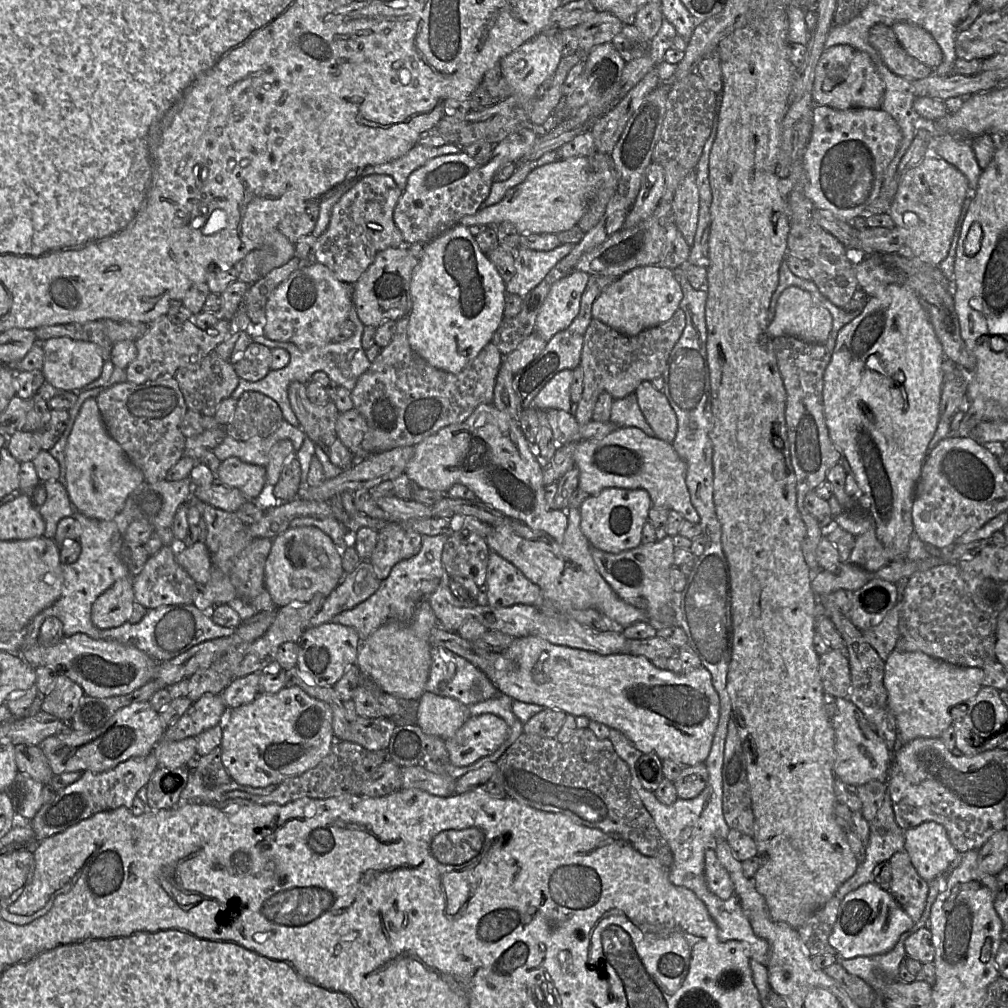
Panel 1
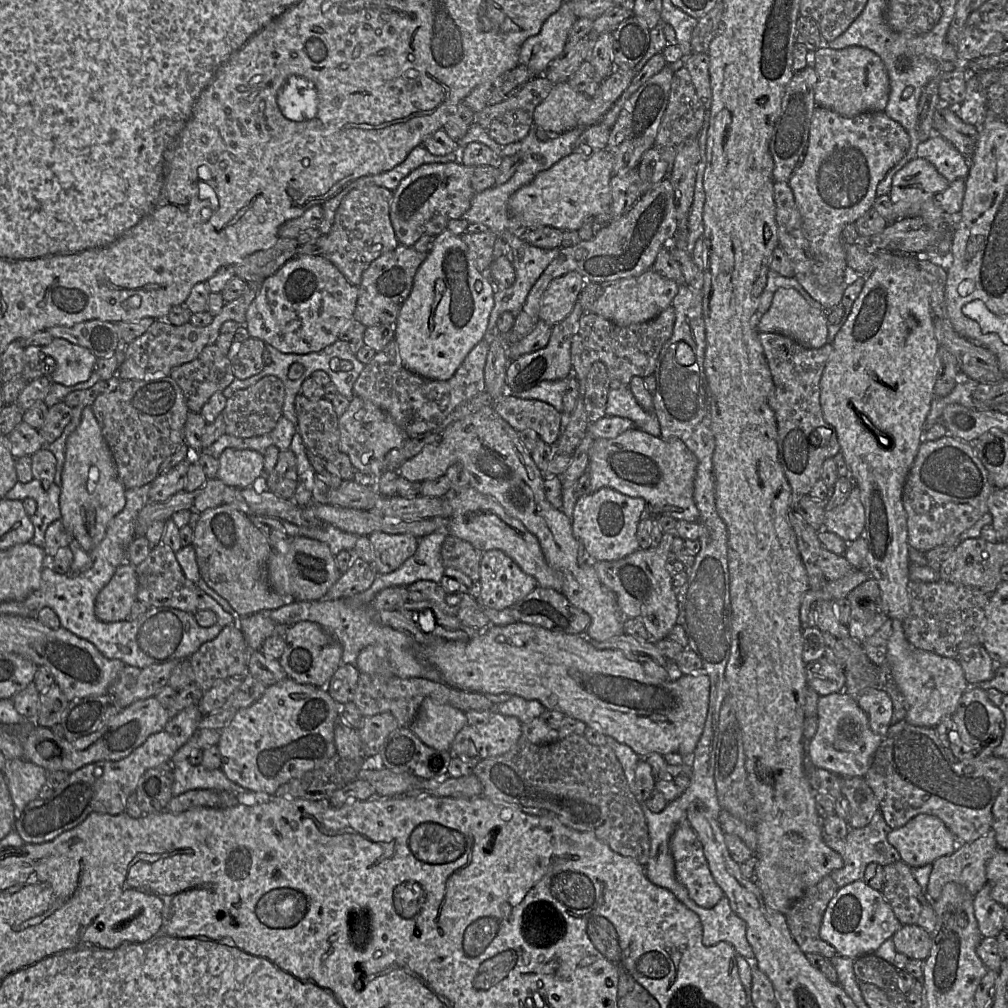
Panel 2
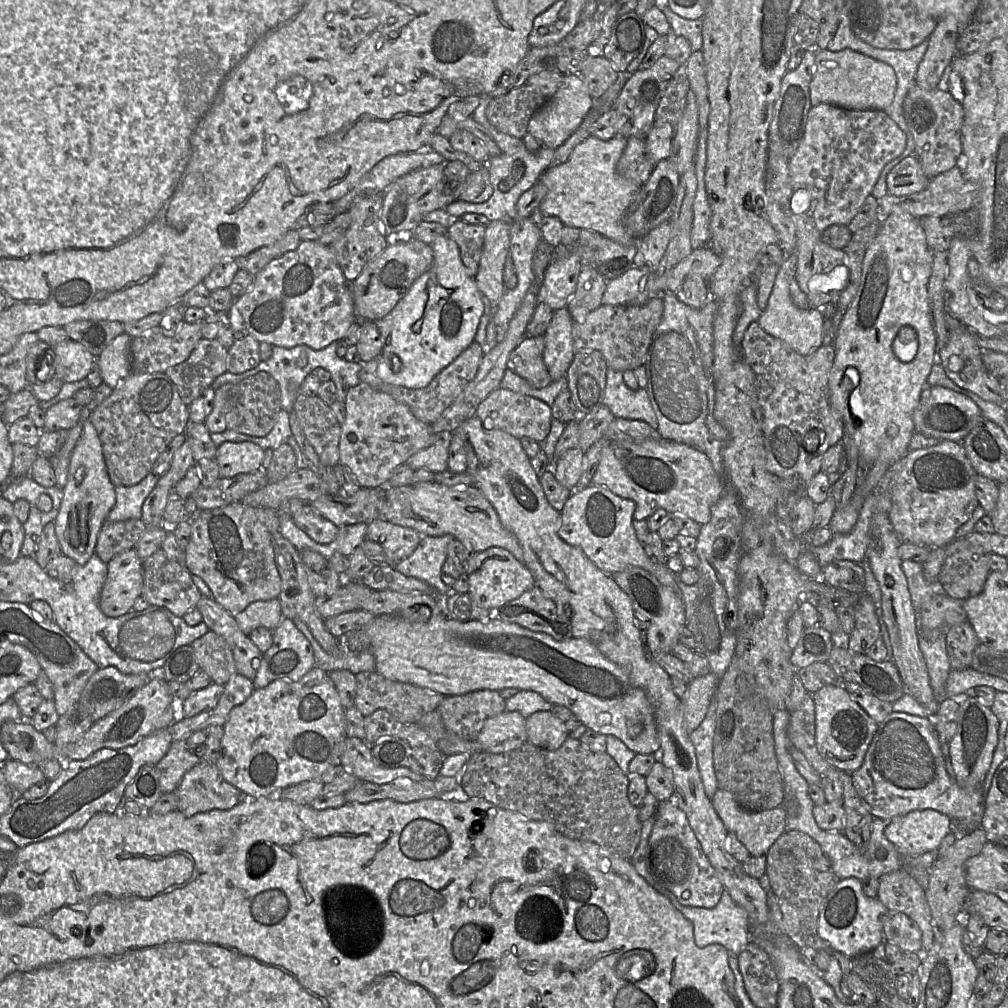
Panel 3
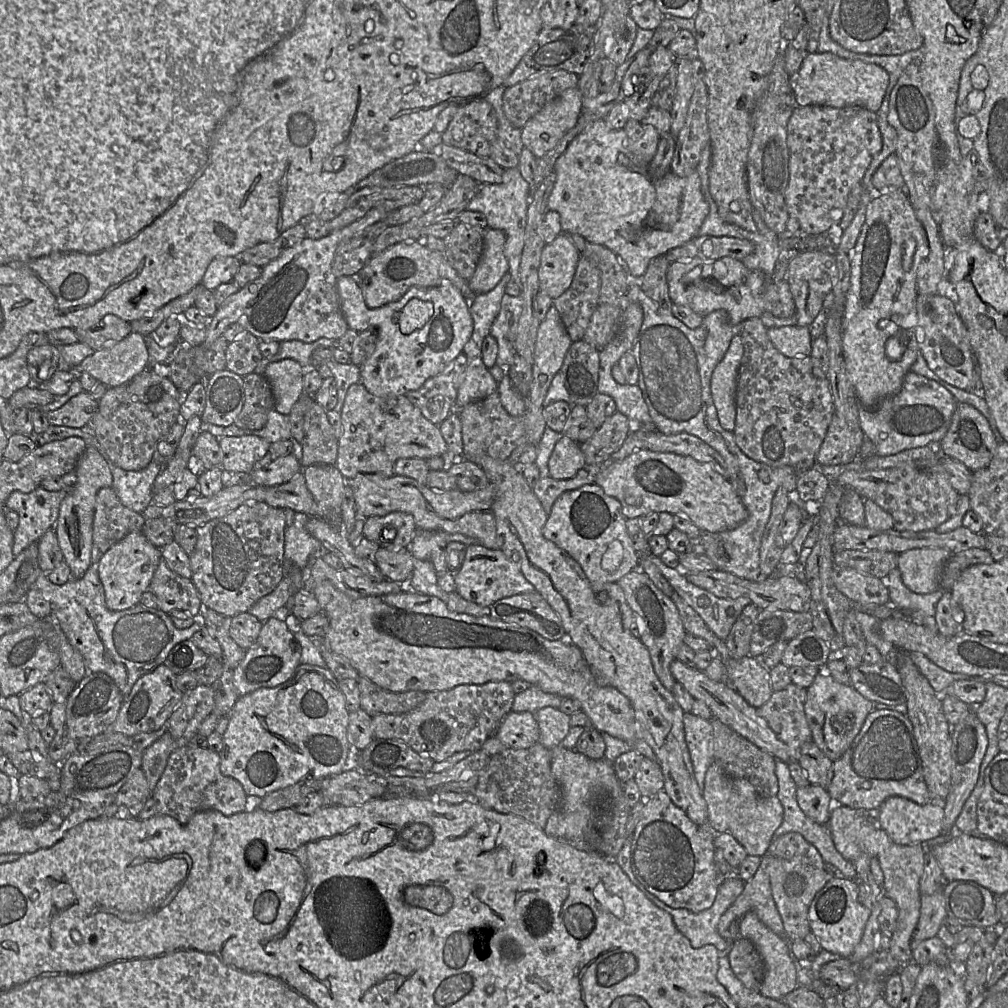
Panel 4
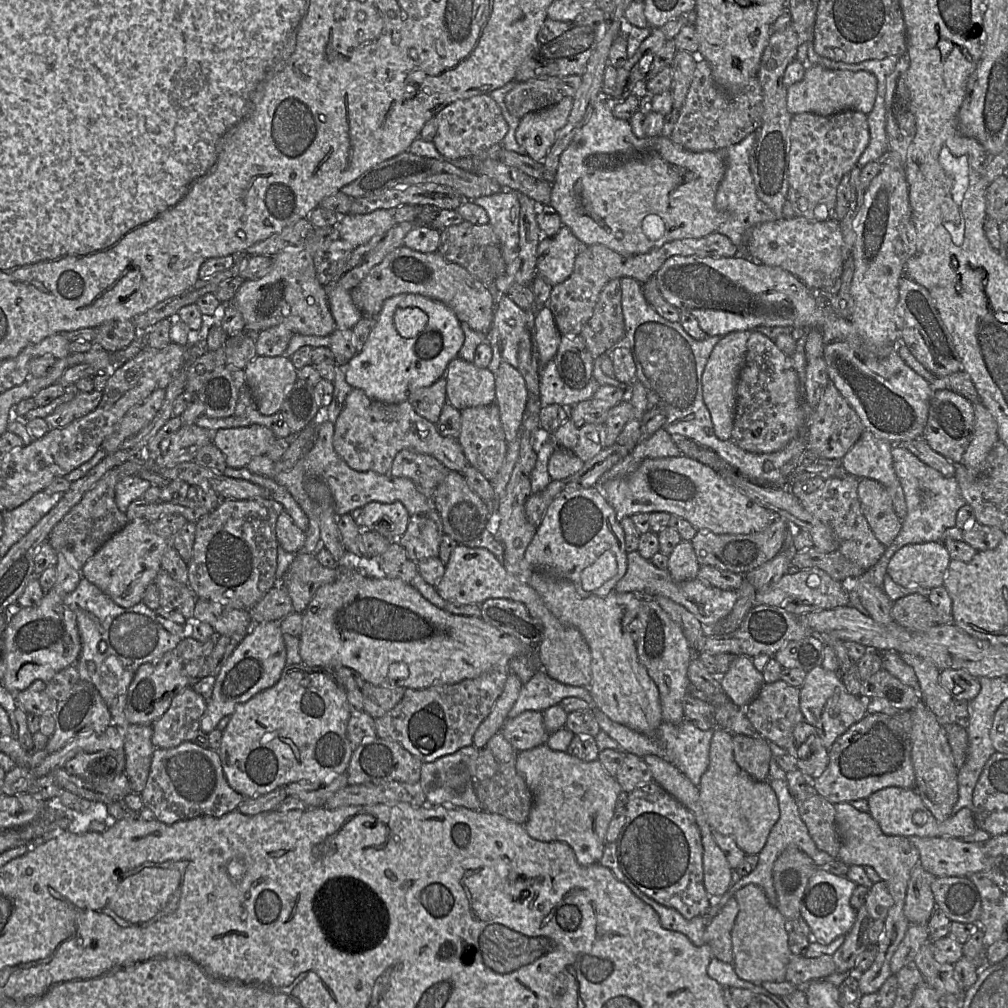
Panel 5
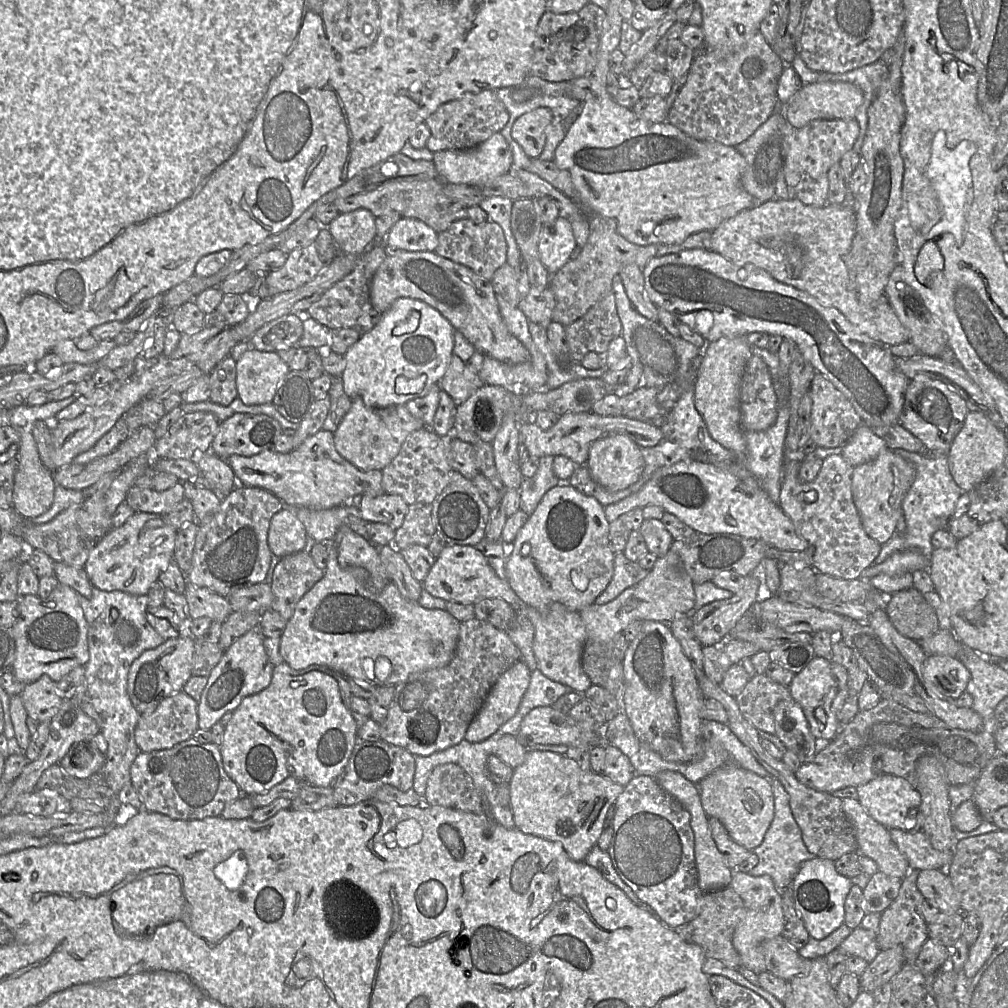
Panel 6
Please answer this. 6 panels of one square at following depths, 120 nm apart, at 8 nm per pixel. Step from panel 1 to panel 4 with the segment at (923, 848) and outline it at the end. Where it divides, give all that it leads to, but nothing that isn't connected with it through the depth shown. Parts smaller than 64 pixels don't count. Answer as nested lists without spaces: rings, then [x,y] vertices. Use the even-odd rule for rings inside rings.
[[[891,796],[878,810],[879,826],[896,844],[922,844],[943,833],[942,803],[921,805],[902,796]]]

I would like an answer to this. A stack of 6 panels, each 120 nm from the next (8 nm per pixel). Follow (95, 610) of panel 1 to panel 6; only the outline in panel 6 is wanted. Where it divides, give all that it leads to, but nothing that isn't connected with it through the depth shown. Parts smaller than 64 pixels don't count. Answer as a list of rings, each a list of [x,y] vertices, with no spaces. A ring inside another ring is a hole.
[[[135,512],[124,524],[113,528],[97,543],[83,568],[93,587],[146,595],[160,573],[174,561],[176,535],[177,530],[165,521],[164,516]]]

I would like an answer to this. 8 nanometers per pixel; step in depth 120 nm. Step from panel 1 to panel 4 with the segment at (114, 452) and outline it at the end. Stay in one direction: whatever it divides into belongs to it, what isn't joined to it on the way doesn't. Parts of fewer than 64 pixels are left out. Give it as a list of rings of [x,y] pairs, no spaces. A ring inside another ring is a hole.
[[[88,446],[79,458],[75,471],[77,482],[72,489],[67,489],[67,496],[61,503],[59,516],[53,530],[56,532],[64,562],[70,568],[71,579],[80,579],[92,564],[92,524],[96,495],[101,488],[113,486],[113,477],[107,460],[93,446]]]

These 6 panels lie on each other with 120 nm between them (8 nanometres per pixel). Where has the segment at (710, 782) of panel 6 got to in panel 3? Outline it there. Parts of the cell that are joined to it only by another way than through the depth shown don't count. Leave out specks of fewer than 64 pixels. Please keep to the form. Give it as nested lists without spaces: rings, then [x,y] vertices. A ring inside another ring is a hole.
[[[717,789],[711,803],[728,833],[733,833],[751,856],[766,855],[773,843],[786,832],[788,813],[783,806],[761,812],[750,812],[742,808],[730,792],[722,789]]]

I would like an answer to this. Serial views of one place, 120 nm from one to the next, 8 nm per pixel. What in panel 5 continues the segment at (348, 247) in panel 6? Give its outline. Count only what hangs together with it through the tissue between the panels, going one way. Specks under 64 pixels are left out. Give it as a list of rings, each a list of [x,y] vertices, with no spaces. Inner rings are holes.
[[[377,209],[367,214],[345,214],[340,216],[337,230],[340,239],[354,247],[363,245],[374,236],[381,235],[395,225],[393,211]]]

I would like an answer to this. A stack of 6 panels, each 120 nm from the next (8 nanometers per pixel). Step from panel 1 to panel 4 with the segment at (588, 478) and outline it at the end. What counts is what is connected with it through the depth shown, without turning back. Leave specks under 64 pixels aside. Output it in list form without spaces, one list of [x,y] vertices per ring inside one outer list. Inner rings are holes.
[[[638,450],[601,469],[595,484],[621,503],[622,514],[626,519],[644,517],[652,512],[668,512],[686,517],[702,532],[717,533],[736,528],[748,516],[731,482],[711,464],[689,456]]]

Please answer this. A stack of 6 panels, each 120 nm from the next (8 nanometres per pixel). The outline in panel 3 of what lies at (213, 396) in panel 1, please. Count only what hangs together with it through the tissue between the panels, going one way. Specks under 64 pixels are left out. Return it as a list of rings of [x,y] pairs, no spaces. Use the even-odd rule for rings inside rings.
[[[202,338],[184,362],[169,367],[165,373],[176,385],[187,406],[198,398],[214,380],[227,371],[228,349],[219,340]]]

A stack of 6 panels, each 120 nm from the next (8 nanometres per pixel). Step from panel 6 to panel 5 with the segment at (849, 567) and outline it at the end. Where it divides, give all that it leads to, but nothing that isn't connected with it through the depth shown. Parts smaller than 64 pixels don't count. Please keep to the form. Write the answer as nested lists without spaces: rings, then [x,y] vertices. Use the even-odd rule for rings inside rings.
[[[848,473],[826,479],[815,492],[800,499],[803,507],[829,526],[840,541],[838,552],[865,570],[871,569],[882,557],[885,546],[875,537],[864,517],[858,497],[859,479]]]

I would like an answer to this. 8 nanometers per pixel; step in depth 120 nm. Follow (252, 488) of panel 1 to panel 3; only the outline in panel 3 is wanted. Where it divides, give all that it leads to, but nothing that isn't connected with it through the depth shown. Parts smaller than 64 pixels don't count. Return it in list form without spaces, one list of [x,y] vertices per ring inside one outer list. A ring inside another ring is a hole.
[[[224,442],[217,448],[215,460],[221,478],[231,478],[262,468],[265,450],[253,442]]]

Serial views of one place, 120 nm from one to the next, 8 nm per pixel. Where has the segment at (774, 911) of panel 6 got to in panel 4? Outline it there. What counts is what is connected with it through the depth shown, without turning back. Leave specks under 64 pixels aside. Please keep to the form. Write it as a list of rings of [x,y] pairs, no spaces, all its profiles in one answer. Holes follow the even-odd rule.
[[[753,911],[746,912],[739,920],[739,936],[750,940],[759,951],[766,968],[766,974],[759,992],[768,998],[781,1000],[798,986],[797,968],[792,958],[789,941],[763,924]]]

